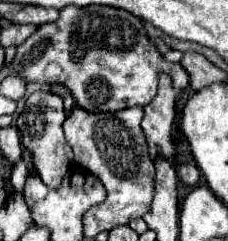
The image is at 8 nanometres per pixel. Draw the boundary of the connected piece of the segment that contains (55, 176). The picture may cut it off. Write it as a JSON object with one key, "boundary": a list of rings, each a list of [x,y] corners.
{"boundary":[[[34,92],[26,100],[26,108],[20,112],[20,116],[16,120],[16,128],[20,130],[20,142],[32,154],[34,168],[48,188],[58,188],[64,174],[74,164],[72,148],[66,142],[64,130],[62,130],[64,120],[66,120],[66,116],[64,116],[62,98],[52,92]]]}

